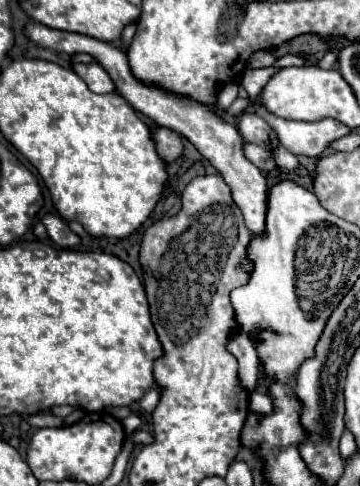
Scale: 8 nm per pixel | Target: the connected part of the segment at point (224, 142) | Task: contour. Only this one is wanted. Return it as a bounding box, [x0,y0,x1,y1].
[25,23,267,233]

